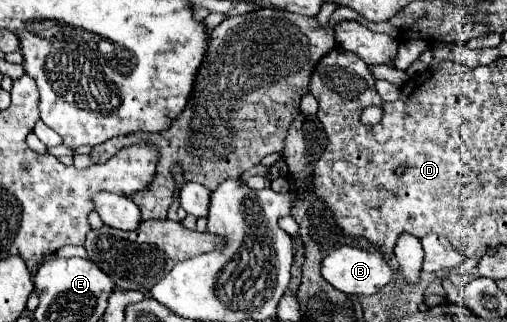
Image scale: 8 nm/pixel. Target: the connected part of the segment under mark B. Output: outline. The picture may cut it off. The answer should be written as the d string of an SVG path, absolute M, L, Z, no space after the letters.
M342 246L334 252L330 252L322 260L322 276L336 290L340 290L348 296L370 296L370 294L376 294L382 286L386 286L394 278L394 272L380 252L362 250L362 248L354 248L354 246Z

